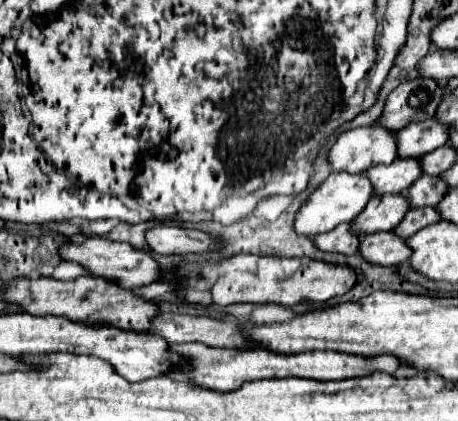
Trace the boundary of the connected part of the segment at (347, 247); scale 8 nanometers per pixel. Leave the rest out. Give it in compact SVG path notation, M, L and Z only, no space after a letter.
M341 223L333 231L327 231L327 233L313 237L313 243L321 251L329 251L329 253L339 251L339 253L345 253L345 255L357 253L359 241L361 241L359 235L353 235L353 231L349 231L349 223Z

